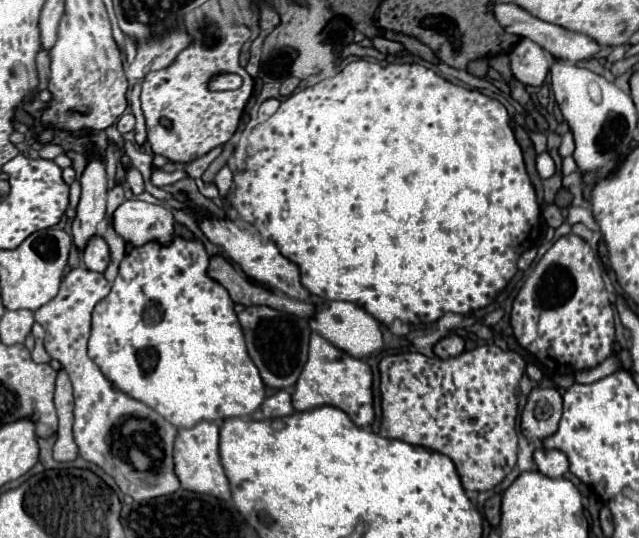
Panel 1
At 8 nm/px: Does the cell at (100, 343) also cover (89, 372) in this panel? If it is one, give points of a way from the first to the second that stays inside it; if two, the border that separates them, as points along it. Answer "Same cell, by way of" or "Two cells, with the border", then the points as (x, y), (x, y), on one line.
Two cells, with the border (112, 290), (104, 300), (96, 304), (92, 312), (91, 334), (87, 351), (90, 358), (96, 362), (100, 370), (114, 383), (118, 390), (137, 400)

